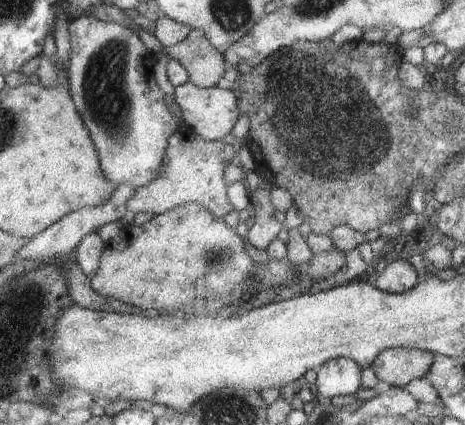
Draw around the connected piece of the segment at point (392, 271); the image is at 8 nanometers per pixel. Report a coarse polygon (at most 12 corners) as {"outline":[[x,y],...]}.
{"outline":[[405,259],[389,261],[375,281],[383,292],[402,294],[420,276]]}

